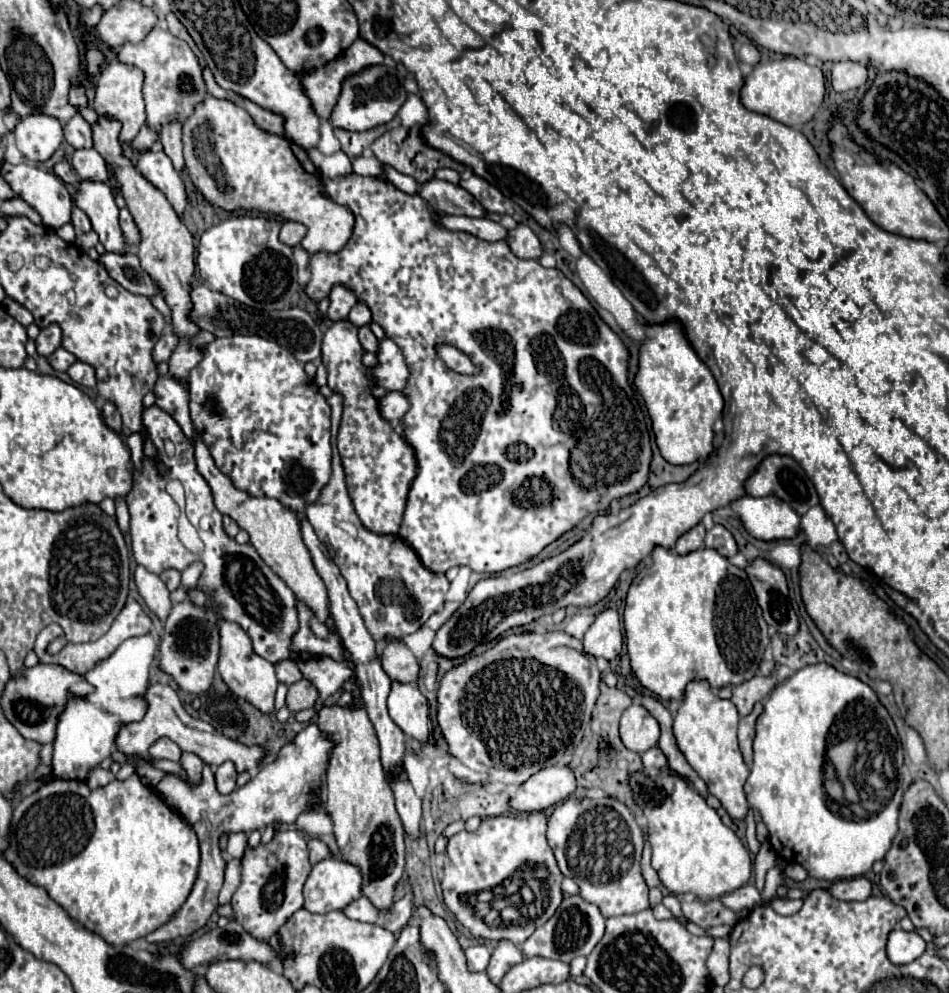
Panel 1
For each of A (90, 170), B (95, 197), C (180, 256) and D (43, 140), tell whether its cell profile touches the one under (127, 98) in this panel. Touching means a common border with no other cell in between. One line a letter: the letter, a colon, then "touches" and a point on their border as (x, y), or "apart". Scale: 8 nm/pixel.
A: apart
B: apart
C: touches (117, 122)
D: apart

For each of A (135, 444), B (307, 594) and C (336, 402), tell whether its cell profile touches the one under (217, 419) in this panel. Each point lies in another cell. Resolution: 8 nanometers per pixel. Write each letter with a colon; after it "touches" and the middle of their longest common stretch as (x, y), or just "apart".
A: apart
B: touches (235, 484)
C: touches (329, 418)

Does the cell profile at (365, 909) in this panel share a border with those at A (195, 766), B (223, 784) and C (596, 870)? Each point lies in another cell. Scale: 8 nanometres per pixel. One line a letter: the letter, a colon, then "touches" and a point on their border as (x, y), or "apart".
A: apart
B: apart
C: apart

